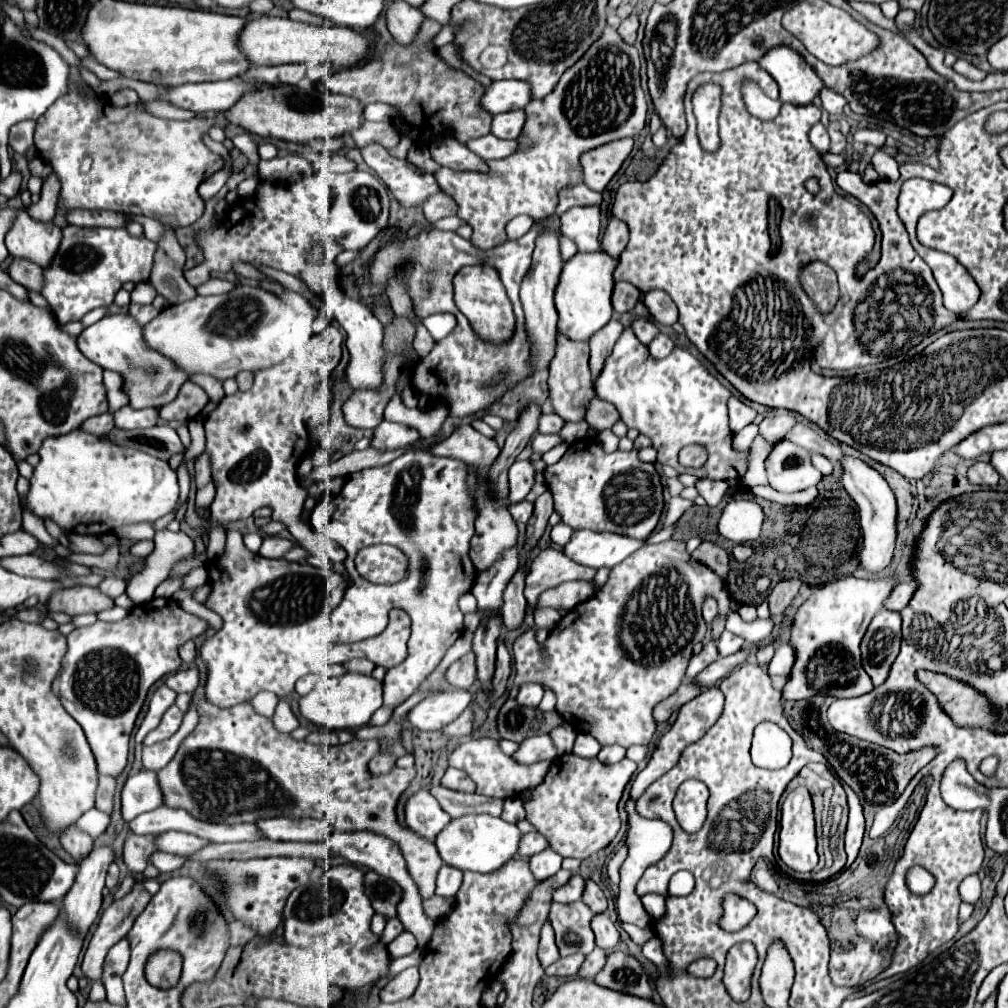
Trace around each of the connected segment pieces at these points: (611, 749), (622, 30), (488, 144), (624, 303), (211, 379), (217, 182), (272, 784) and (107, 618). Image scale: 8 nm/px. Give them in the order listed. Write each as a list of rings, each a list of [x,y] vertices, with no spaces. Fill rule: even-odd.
[[[603,746],[601,752],[597,754],[597,758],[603,764],[615,764],[615,762],[625,758],[625,748],[623,746]]]
[[[631,14],[629,18],[625,18],[619,26],[619,36],[627,42],[627,44],[633,44],[637,40],[637,28],[639,28],[639,20],[637,20],[637,14]]]
[[[487,134],[487,136],[481,136],[481,138],[473,138],[469,142],[465,142],[465,146],[475,152],[477,156],[481,156],[483,160],[491,160],[491,158],[503,158],[503,156],[509,156],[511,152],[517,152],[517,140],[511,142],[511,140],[501,140],[493,134]]]
[[[615,282],[613,288],[613,310],[623,314],[633,310],[635,302],[641,298],[641,292],[629,282]]]
[[[191,374],[189,380],[193,384],[197,384],[197,386],[201,386],[209,394],[211,402],[219,402],[225,396],[223,382],[219,378],[215,378],[215,376],[209,376],[209,374]]]
[[[219,170],[219,172],[215,172],[215,176],[207,178],[207,180],[199,186],[199,196],[201,196],[201,200],[203,200],[203,202],[213,200],[213,198],[217,196],[217,192],[221,190],[221,186],[225,184],[225,180],[229,178],[229,174],[231,174],[231,172],[227,172],[227,170]]]
[[[195,694],[193,706],[199,714],[199,724],[195,730],[181,742],[173,760],[157,772],[159,786],[163,788],[165,806],[171,808],[185,808],[197,820],[207,822],[255,822],[261,818],[273,816],[289,816],[289,818],[321,818],[327,820],[341,832],[347,830],[375,830],[391,836],[399,846],[407,860],[409,874],[419,888],[421,900],[429,900],[435,892],[435,876],[441,868],[443,860],[437,854],[433,842],[421,840],[409,828],[399,826],[395,818],[395,804],[401,792],[409,786],[415,778],[415,768],[393,768],[391,774],[373,778],[369,776],[367,762],[379,750],[375,740],[353,740],[343,746],[321,746],[321,744],[307,744],[293,740],[291,734],[283,734],[273,726],[273,720],[255,712],[251,702],[241,702],[233,708],[217,708],[205,696]]]
[[[113,606],[113,608],[103,610],[103,612],[97,614],[97,618],[103,620],[103,622],[119,622],[119,620],[123,620],[125,616],[127,616],[127,610],[125,610],[125,608],[119,608],[119,606]]]

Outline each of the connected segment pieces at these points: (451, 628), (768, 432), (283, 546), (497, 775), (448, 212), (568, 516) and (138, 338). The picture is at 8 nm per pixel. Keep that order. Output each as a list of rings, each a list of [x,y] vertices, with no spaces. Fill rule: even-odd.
[[[409,450],[401,458],[377,466],[377,468],[367,468],[361,472],[355,472],[353,476],[345,478],[345,486],[341,492],[335,496],[335,500],[329,504],[329,508],[315,508],[313,510],[313,526],[317,532],[323,532],[331,540],[335,540],[339,546],[345,548],[347,558],[345,558],[345,568],[353,580],[353,586],[345,592],[341,604],[331,612],[331,638],[337,644],[351,644],[365,640],[369,636],[377,636],[383,632],[387,614],[393,608],[401,608],[409,614],[411,618],[411,634],[407,642],[409,656],[405,662],[399,666],[390,668],[383,680],[383,690],[385,690],[385,706],[399,706],[403,700],[407,700],[419,684],[439,666],[443,660],[445,652],[453,642],[461,636],[463,632],[463,612],[459,610],[459,598],[463,594],[469,594],[473,588],[473,582],[477,578],[477,570],[471,564],[469,558],[469,542],[475,534],[475,502],[469,496],[469,486],[467,486],[467,476],[469,476],[469,466],[461,460],[455,458],[443,458],[443,456],[433,456],[431,452],[423,450]],[[373,544],[391,544],[399,548],[409,562],[409,572],[407,576],[397,582],[397,584],[373,584],[365,580],[357,570],[355,570],[355,554],[359,548],[373,546]]]
[[[775,414],[775,416],[767,416],[765,422],[763,422],[763,428],[761,428],[761,434],[763,438],[775,446],[777,442],[781,442],[787,432],[797,424],[795,416],[793,414]]]
[[[265,536],[263,544],[259,548],[259,554],[267,556],[267,558],[281,558],[291,548],[293,548],[291,540],[283,540],[283,538],[277,538],[277,536]]]
[[[487,738],[467,740],[467,742],[459,744],[453,750],[453,754],[449,756],[449,764],[471,776],[471,780],[477,784],[477,790],[475,790],[477,794],[495,796],[495,798],[517,798],[519,792],[523,792],[525,788],[537,786],[537,782],[541,782],[545,778],[545,774],[551,766],[551,762],[521,764],[521,762],[513,760],[511,756],[503,754],[503,750],[499,748],[499,740],[487,740]]]
[[[439,192],[435,196],[431,196],[431,200],[427,200],[429,204],[423,206],[423,212],[425,212],[425,218],[429,224],[445,218],[445,216],[455,216],[457,214],[457,204],[455,200],[451,200],[451,196]]]
[[[583,438],[575,444],[571,444],[569,450],[565,452],[565,456],[557,464],[547,466],[545,482],[555,498],[555,512],[559,512],[563,522],[569,524],[573,530],[587,528],[587,530],[595,530],[595,532],[615,532],[615,534],[645,540],[657,528],[659,518],[665,508],[663,482],[661,482],[661,474],[657,472],[655,464],[641,462],[635,448],[629,452],[615,450],[615,452],[607,454],[601,448],[601,444],[593,438]]]
[[[111,314],[93,326],[87,326],[79,336],[81,352],[105,370],[113,370],[123,378],[123,392],[129,396],[131,408],[163,408],[173,402],[179,388],[187,382],[187,372],[165,354],[149,348],[143,336],[143,326],[129,314]]]

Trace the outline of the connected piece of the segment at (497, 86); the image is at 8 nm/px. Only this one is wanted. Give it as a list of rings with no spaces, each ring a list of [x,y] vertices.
[[[497,80],[487,88],[483,96],[483,108],[487,108],[491,114],[501,114],[511,110],[523,110],[531,100],[533,100],[533,92],[529,82]]]

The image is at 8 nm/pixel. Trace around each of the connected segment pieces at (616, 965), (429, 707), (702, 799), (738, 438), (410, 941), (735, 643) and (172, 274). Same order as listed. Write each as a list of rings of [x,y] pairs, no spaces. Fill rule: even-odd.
[[[613,950],[607,954],[607,964],[595,976],[595,982],[617,992],[627,992],[633,996],[651,996],[649,978],[643,966],[635,956],[625,954],[621,950]]]
[[[467,690],[437,692],[427,696],[423,704],[417,704],[411,710],[411,716],[407,716],[407,720],[413,724],[413,728],[419,730],[443,730],[469,704],[471,704],[471,694]]]
[[[689,780],[679,786],[673,808],[677,822],[685,832],[697,832],[703,826],[703,816],[707,816],[705,804],[707,804],[707,786],[703,782]]]
[[[757,424],[745,426],[741,432],[735,434],[735,446],[737,448],[749,448],[751,442],[757,438],[757,434],[759,434],[759,426]]]
[[[403,932],[401,936],[397,936],[397,938],[387,946],[387,950],[389,950],[389,954],[391,954],[393,958],[407,956],[407,954],[411,954],[415,948],[417,948],[417,940],[415,940],[415,936],[413,936],[411,932]]]
[[[725,630],[717,642],[717,648],[719,648],[721,656],[731,656],[731,654],[739,652],[743,648],[743,644],[745,644],[745,640],[741,636],[735,636],[735,634]]]
[[[167,228],[167,234],[159,240],[149,280],[153,288],[169,304],[179,304],[185,300],[193,300],[197,296],[197,290],[183,276],[183,266],[185,266],[185,252],[177,242],[175,232]]]

